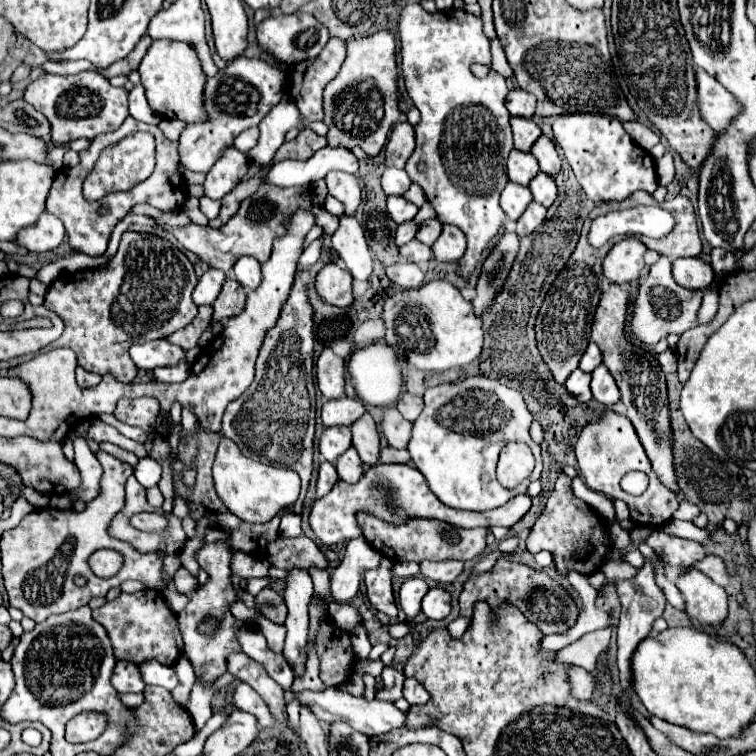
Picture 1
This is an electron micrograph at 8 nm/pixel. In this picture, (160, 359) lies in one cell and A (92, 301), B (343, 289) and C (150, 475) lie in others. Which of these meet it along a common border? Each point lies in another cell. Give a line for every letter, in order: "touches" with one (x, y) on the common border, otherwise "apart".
A: touches (138, 343)
B: apart
C: apart

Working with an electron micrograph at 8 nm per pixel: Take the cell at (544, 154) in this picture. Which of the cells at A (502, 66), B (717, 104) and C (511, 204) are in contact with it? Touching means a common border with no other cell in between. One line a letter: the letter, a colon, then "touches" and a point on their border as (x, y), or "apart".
A: apart
B: apart
C: apart

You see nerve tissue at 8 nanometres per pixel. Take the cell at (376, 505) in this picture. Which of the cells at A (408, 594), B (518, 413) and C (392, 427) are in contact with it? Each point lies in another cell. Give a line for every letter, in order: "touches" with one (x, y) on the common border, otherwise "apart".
A: apart
B: touches (456, 507)
C: apart

